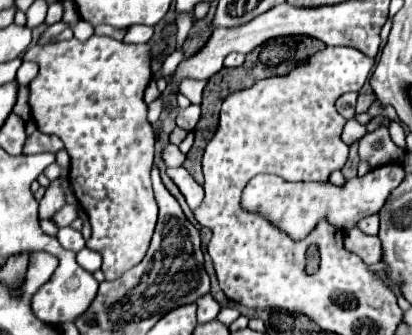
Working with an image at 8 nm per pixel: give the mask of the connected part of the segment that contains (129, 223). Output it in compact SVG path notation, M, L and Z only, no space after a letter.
M93 35L85 43L71 39L65 43L29 47L23 59L39 65L37 77L29 83L29 109L35 125L41 133L57 135L65 143L71 157L69 183L93 227L87 247L103 255L101 271L107 281L113 281L143 261L159 213L151 187L155 137L147 121L147 105L143 101L143 91L153 77L151 45L129 45L111 37Z

